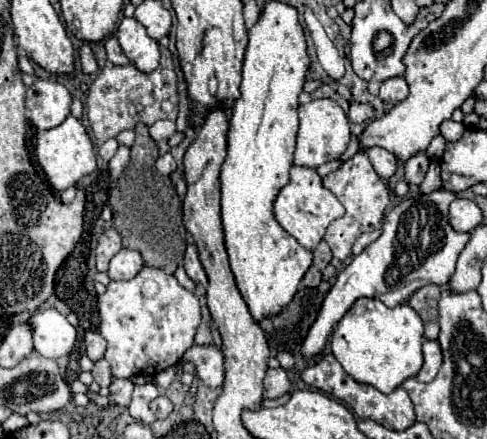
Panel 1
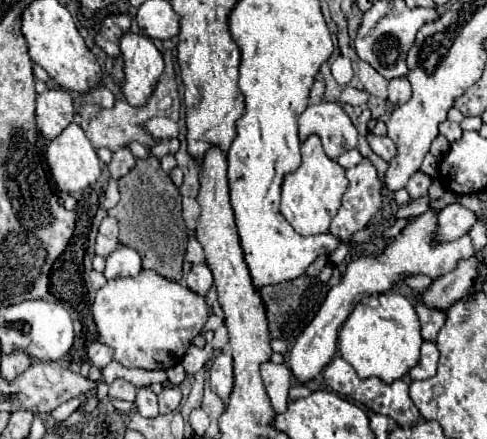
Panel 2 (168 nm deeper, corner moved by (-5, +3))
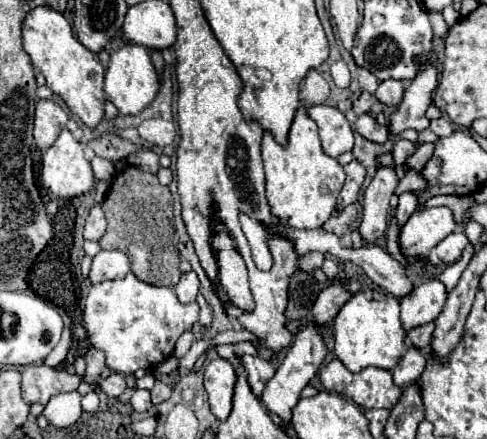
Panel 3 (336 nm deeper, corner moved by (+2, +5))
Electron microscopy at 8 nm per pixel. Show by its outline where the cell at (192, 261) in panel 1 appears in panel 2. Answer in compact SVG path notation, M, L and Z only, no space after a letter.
M193 265L191 271L189 271L189 275L187 275L187 279L185 279L185 283L187 283L187 287L193 293L205 295L209 291L211 283L213 283L213 275L211 275L209 267L205 267L205 265Z

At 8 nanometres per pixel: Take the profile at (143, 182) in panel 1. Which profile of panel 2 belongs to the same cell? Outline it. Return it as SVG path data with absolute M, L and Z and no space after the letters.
M157 157L137 161L135 167L119 179L121 199L107 213L119 221L119 243L135 249L143 259L143 269L153 269L161 277L181 281L187 249L187 229L181 217L181 195L169 175L161 169Z

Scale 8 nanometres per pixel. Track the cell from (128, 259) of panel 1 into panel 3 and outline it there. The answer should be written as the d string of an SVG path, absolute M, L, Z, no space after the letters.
M100 251L92 259L90 281L100 283L106 279L122 279L130 273L130 261L122 251Z

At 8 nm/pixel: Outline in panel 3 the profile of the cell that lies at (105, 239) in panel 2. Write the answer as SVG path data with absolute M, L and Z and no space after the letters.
M96 205L96 207L90 211L88 219L86 219L84 239L88 239L88 241L100 241L104 233L106 233L106 217L104 217L100 205Z

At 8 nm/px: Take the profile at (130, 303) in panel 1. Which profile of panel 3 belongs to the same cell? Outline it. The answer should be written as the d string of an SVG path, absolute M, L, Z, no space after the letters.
M128 273L124 279L90 287L84 307L84 327L90 343L106 353L106 365L110 369L120 373L134 373L138 369L152 371L172 355L178 337L198 321L198 309L196 301L182 305L176 299L174 287L148 285L134 273Z

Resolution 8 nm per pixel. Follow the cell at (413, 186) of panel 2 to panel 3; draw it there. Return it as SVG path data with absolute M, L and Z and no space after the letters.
M406 191L400 195L400 203L396 209L396 219L400 223L400 227L410 219L410 215L418 209L418 195L414 191Z

